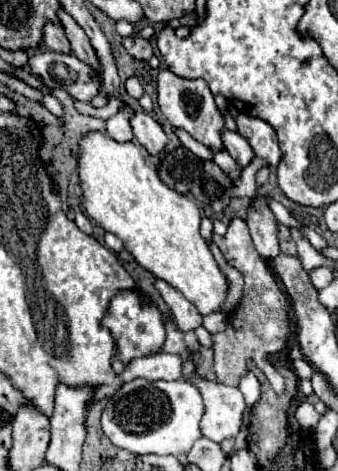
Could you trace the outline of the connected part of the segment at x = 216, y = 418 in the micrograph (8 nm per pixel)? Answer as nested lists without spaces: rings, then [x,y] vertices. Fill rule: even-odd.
[[[188,359],[186,367],[184,367],[184,377],[200,389],[200,393],[204,397],[204,407],[206,407],[204,417],[200,421],[202,435],[216,443],[220,443],[226,437],[234,437],[240,431],[242,411],[246,407],[240,389],[238,387],[230,389],[222,383],[198,379],[194,371],[196,369],[194,369],[192,361]]]

